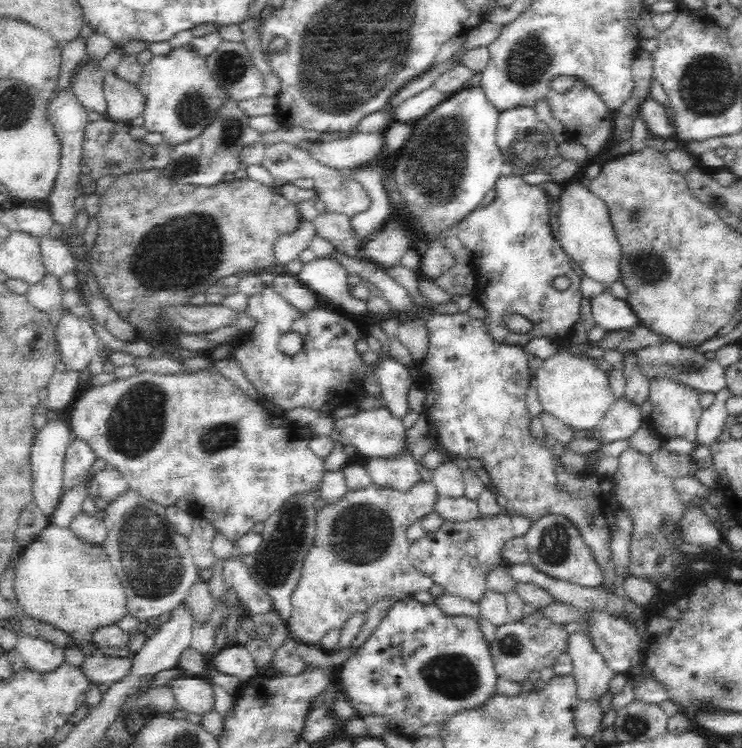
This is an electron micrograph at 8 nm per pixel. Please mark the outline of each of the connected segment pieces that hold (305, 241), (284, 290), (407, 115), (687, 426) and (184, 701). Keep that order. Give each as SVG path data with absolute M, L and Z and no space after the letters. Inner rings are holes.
M302 220L301 225L294 232L279 236L273 244L276 264L283 267L288 262L299 258L299 252L309 248L309 244L316 234L313 221Z
M294 274L277 275L271 286L299 311L306 312L318 306L315 292L304 286Z
M432 85L431 87L428 87L414 96L411 96L408 99L402 101L395 108L393 122L416 122L434 110L433 108L435 106L438 106L438 104L444 102L448 96L450 96L450 94L444 94L443 92L438 91L438 89L434 88L434 85Z
M654 378L649 383L649 401L652 411L647 421L652 426L652 430L662 439L678 437L686 438L688 442L695 442L696 427L703 411L699 400L698 391L688 386L666 378Z
M185 677L169 682L168 687L176 695L176 710L188 713L208 714L214 710L214 689L209 678Z

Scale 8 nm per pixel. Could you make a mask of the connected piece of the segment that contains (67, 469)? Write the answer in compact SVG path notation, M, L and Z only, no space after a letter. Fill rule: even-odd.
M73 438L65 455L62 471L62 490L65 493L70 488L82 483L90 468L97 460L97 455L82 439Z

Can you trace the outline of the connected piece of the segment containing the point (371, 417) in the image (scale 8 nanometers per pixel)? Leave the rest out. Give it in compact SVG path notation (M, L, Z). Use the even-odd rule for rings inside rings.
M382 406L372 410L358 410L357 414L334 420L333 440L340 444L351 444L357 453L368 458L391 458L406 452L406 431L403 422Z

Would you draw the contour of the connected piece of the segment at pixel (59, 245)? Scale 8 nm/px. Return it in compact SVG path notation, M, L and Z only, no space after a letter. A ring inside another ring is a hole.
M50 235L39 238L40 254L50 275L60 278L75 268L72 249L66 245L66 241L59 238L52 238Z

